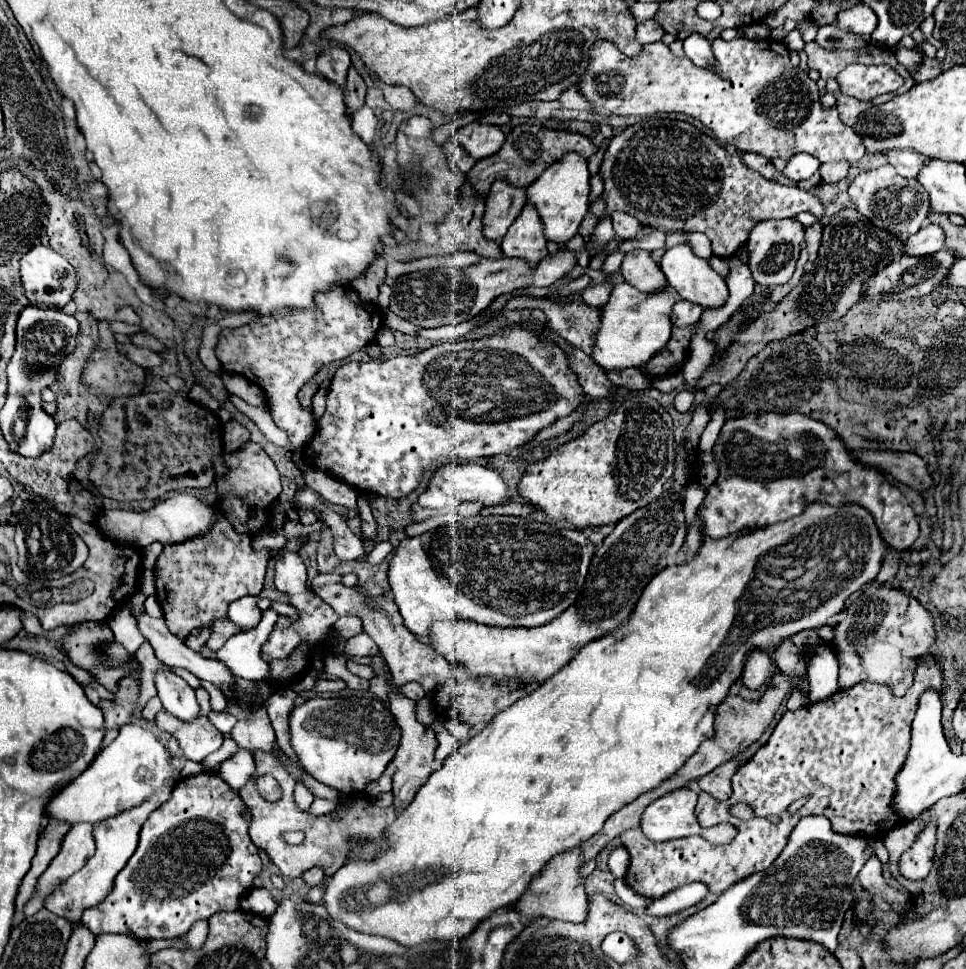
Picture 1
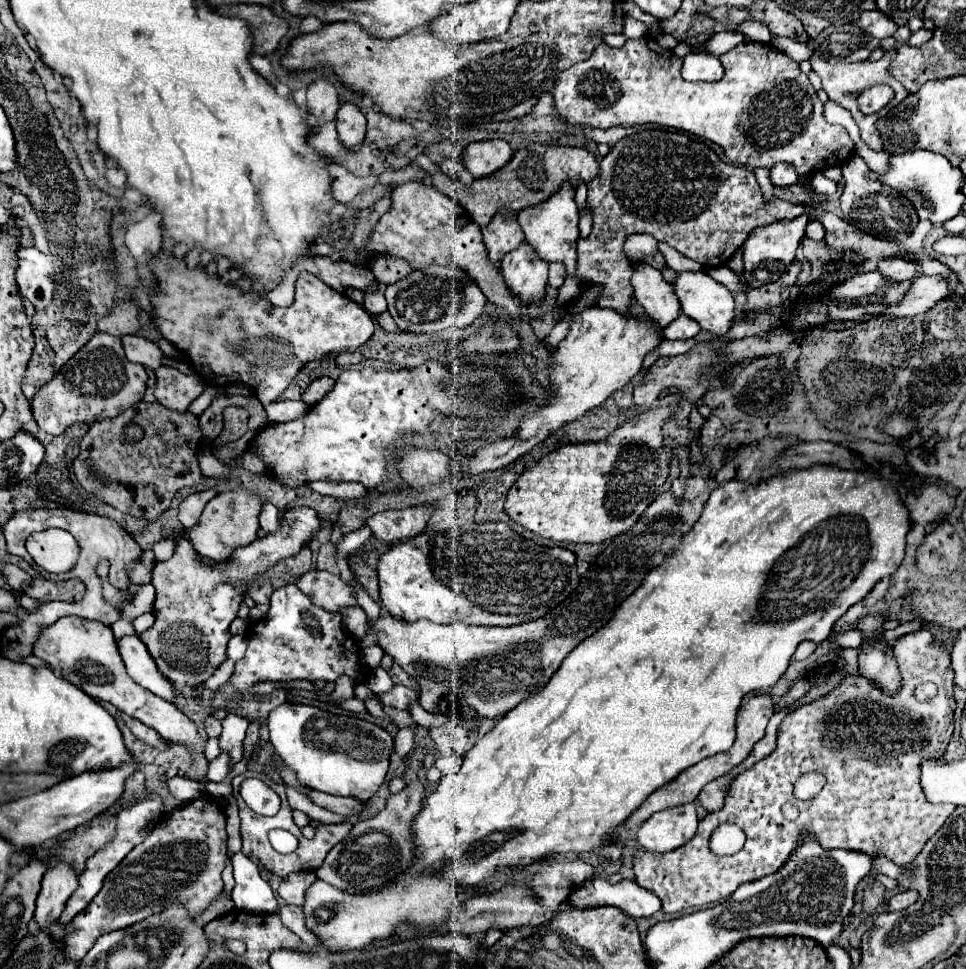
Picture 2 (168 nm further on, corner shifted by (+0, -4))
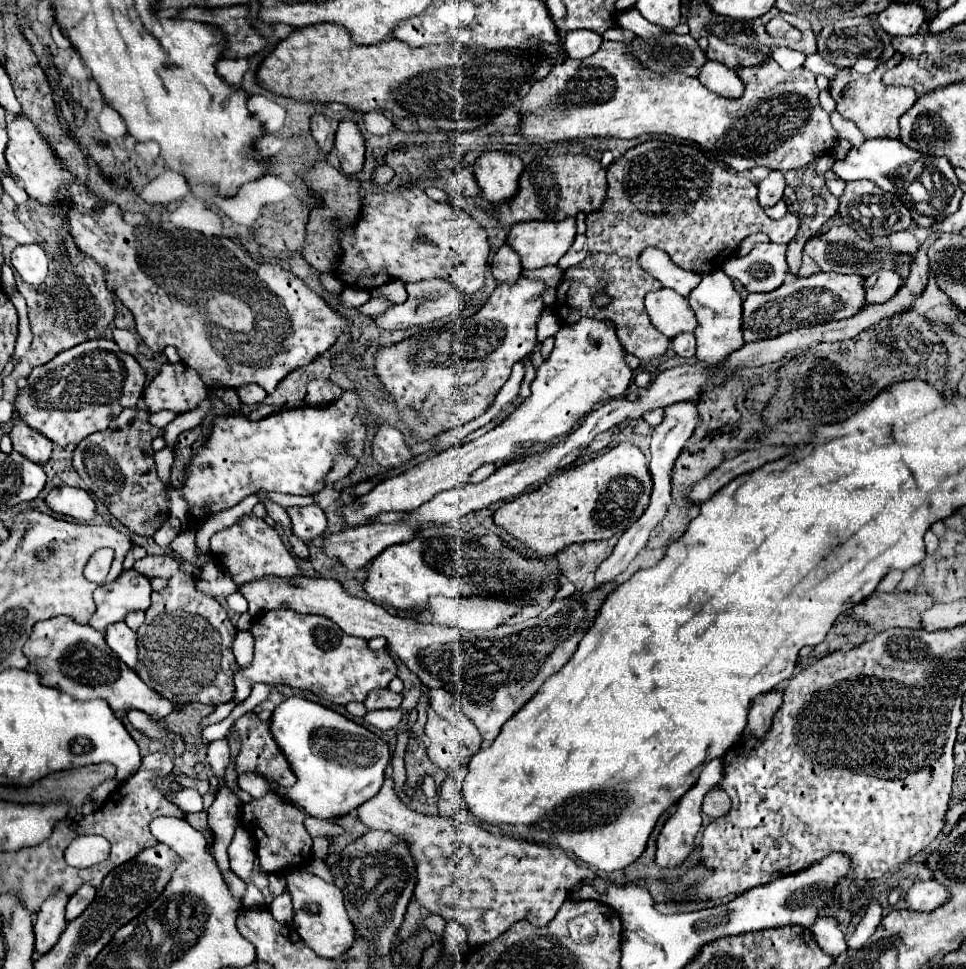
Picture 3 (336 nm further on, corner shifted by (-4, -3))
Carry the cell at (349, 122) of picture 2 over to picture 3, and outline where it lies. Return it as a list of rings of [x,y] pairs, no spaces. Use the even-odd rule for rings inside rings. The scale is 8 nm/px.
[[[339,121],[335,135],[335,149],[339,159],[339,169],[345,175],[361,171],[365,159],[365,139],[355,121]]]

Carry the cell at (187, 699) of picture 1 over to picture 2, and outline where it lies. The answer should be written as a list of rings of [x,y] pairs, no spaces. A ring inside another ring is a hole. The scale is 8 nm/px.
[[[123,636],[117,640],[117,648],[119,654],[125,662],[125,668],[129,672],[129,676],[141,684],[143,688],[151,690],[153,694],[173,702],[175,698],[175,690],[171,686],[171,682],[157,670],[157,664],[151,660],[147,648],[143,646],[143,642],[139,640],[139,636]]]

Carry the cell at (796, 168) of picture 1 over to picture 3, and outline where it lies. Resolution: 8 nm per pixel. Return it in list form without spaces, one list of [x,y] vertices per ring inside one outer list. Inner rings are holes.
[[[769,171],[769,175],[759,183],[759,203],[761,207],[769,207],[783,197],[785,179],[781,171]]]

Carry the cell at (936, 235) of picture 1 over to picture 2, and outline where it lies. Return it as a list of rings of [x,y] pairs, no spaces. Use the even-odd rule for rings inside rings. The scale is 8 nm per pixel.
[[[885,258],[885,260],[879,260],[877,272],[881,272],[881,276],[887,282],[903,282],[915,276],[915,264],[903,258]]]

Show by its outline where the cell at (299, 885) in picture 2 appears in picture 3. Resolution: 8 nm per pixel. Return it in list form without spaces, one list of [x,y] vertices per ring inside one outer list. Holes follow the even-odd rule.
[[[285,889],[281,895],[277,895],[275,899],[273,899],[273,903],[271,903],[271,913],[273,913],[273,917],[277,919],[277,921],[281,921],[281,923],[287,923],[287,925],[291,925],[293,923],[293,915],[295,915],[295,911],[293,911],[293,901],[291,901],[291,893]]]

